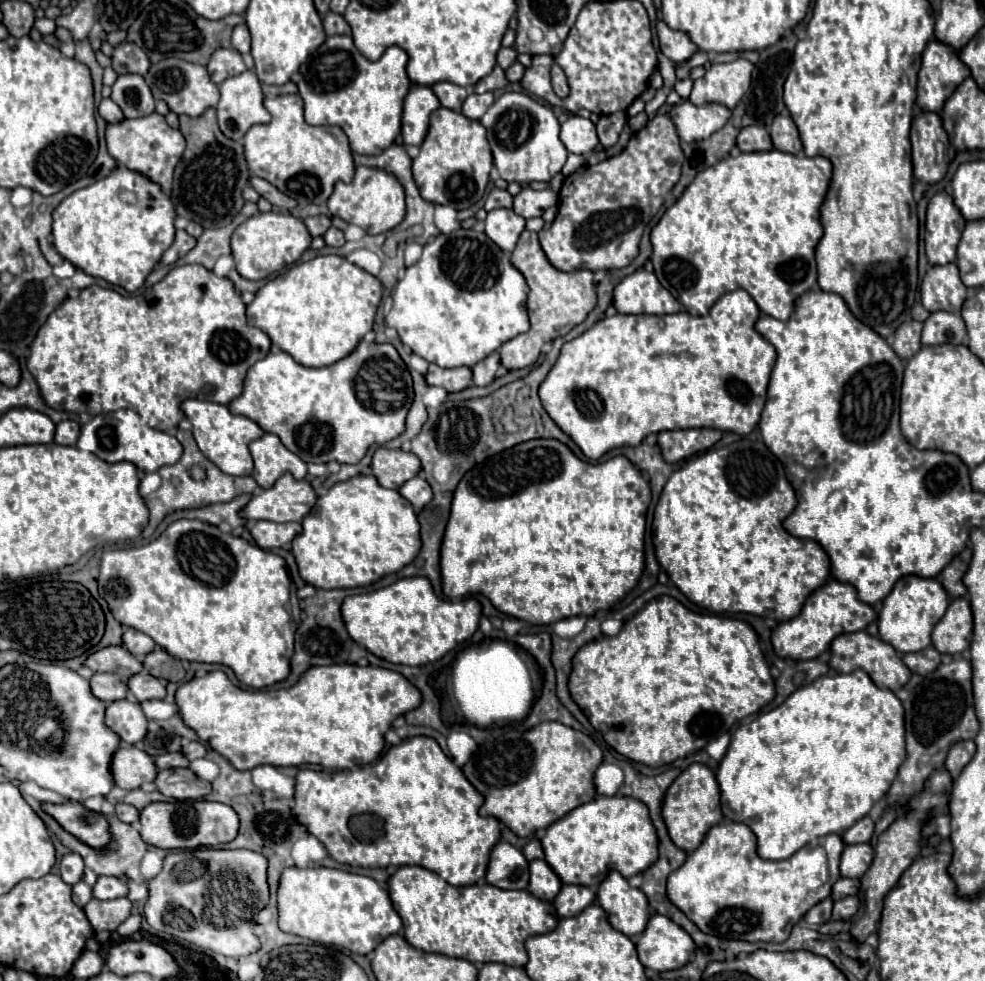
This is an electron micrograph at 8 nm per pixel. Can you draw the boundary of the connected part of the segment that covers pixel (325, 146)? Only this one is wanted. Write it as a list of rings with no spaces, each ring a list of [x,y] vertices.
[[[300,95],[264,99],[264,107],[272,115],[272,121],[266,125],[254,125],[244,135],[244,157],[248,169],[256,177],[266,179],[288,197],[300,201],[300,205],[322,205],[332,195],[336,181],[352,181],[352,151],[348,147],[348,137],[340,127],[308,125],[304,121]]]

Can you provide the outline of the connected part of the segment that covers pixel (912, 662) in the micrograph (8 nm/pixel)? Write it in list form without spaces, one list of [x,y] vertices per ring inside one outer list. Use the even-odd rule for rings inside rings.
[[[928,647],[918,653],[906,653],[902,659],[904,665],[916,675],[928,675],[940,665],[940,653],[934,647]]]

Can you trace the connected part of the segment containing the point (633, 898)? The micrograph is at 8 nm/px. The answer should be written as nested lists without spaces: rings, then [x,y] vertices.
[[[610,871],[600,883],[596,901],[608,915],[608,923],[624,933],[626,937],[640,935],[648,923],[648,901],[640,889],[628,885],[628,881],[618,873]]]

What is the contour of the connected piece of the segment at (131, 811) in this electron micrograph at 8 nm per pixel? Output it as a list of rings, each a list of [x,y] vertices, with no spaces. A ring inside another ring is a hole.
[[[116,803],[116,817],[124,823],[134,823],[138,821],[138,809],[128,803]]]

